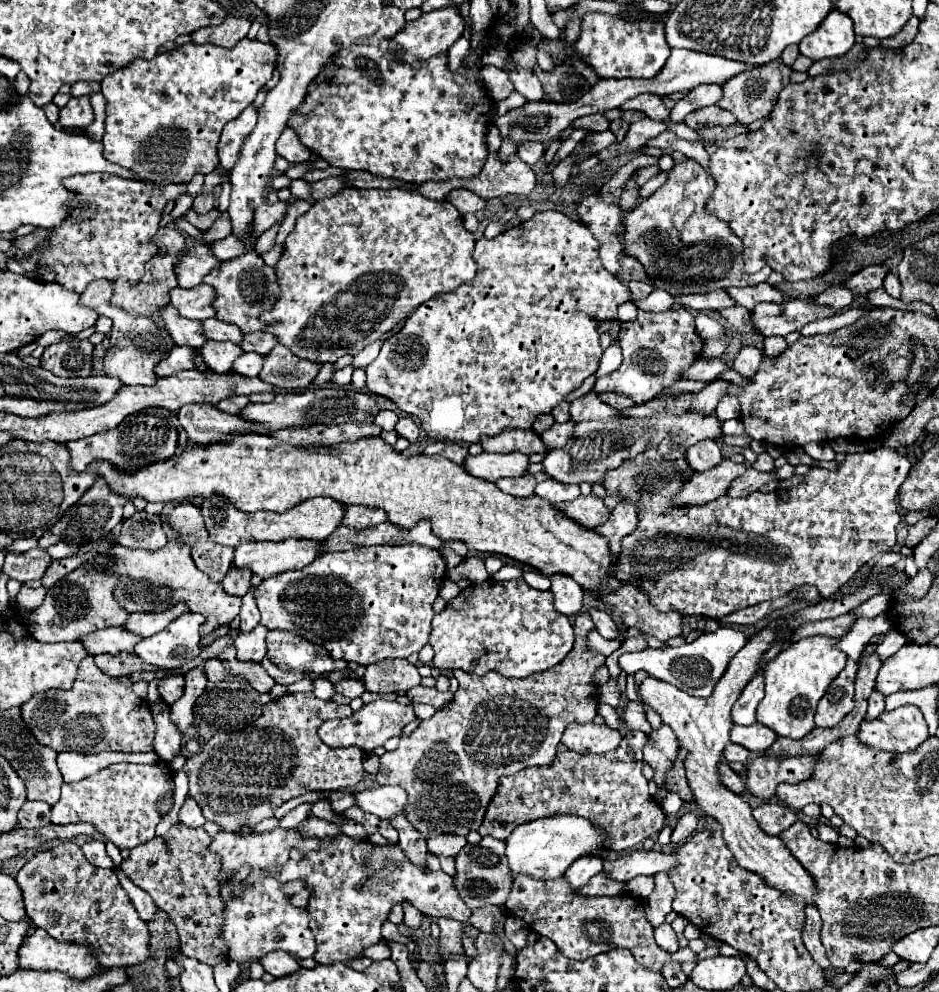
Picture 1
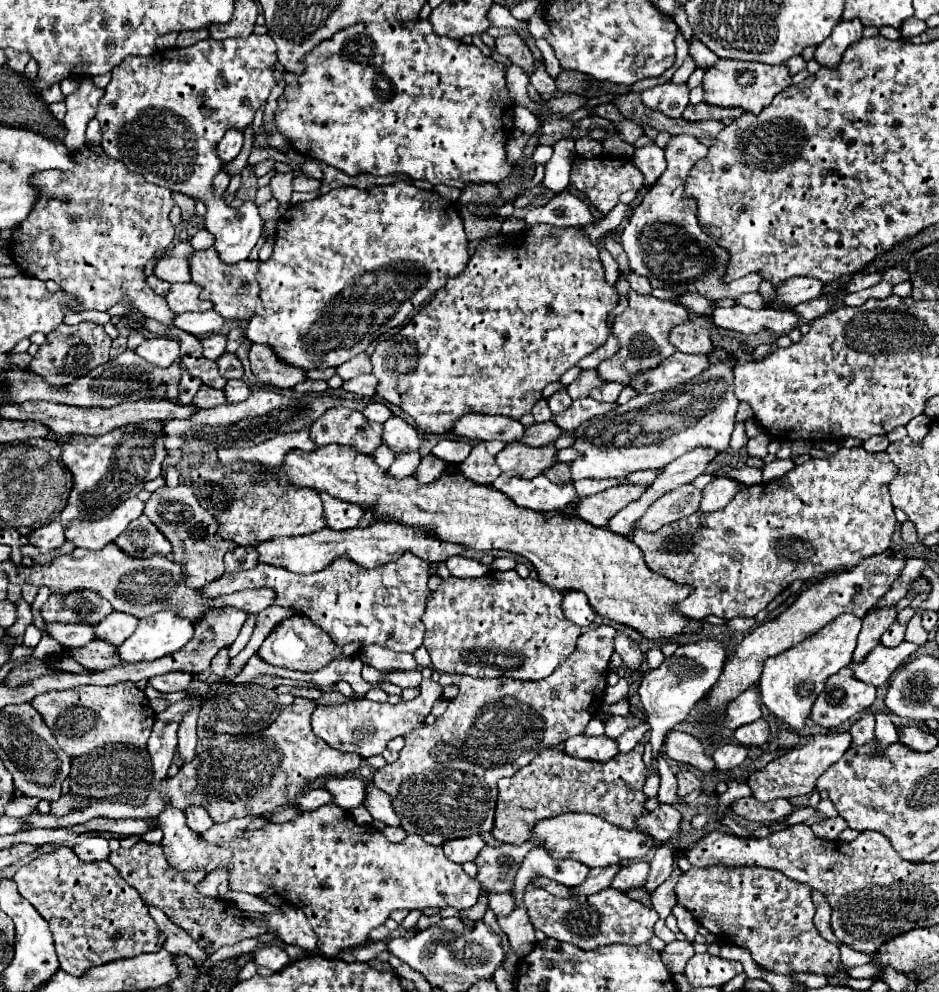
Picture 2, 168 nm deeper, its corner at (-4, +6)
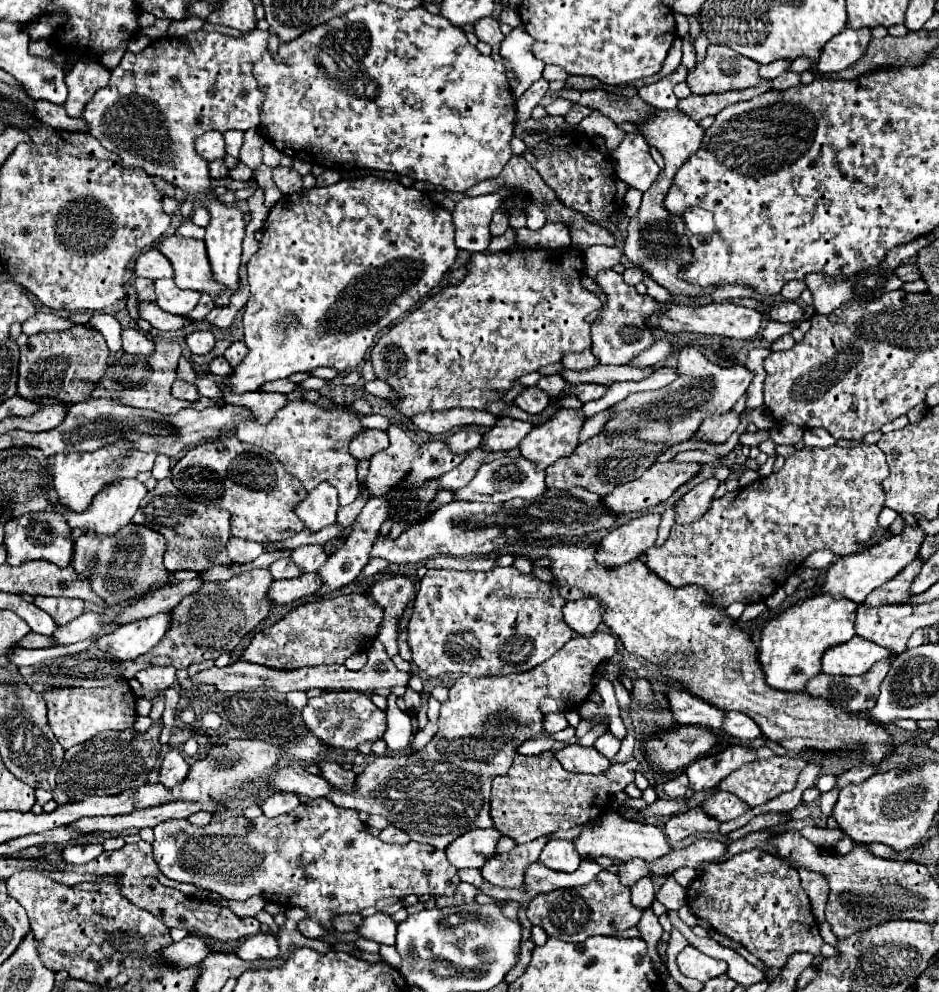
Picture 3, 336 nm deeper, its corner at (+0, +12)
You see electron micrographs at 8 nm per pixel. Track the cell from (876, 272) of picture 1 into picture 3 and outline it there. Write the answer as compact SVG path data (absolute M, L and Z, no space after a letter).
M902 264L896 268L896 276L902 280L902 282L914 282L918 278L922 278L922 272L918 270L916 264Z

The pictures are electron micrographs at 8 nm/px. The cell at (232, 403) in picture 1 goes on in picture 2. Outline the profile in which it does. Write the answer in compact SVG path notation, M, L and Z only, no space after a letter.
M204 384L196 392L192 404L196 404L198 408L216 408L218 404L226 404L226 394L224 394L224 390L216 390L216 388Z

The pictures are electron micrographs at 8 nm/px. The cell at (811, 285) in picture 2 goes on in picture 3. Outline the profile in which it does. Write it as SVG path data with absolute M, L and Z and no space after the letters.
M874 266L874 268L860 270L858 274L846 278L846 280L834 280L832 276L814 272L814 274L806 276L806 284L808 284L810 292L814 294L814 312L816 314L832 314L832 310L836 310L844 302L850 302L850 300L866 300L866 302L870 302L870 300L876 300L876 298L884 296L886 292L900 290L904 282L894 274L894 270L888 270L884 266Z

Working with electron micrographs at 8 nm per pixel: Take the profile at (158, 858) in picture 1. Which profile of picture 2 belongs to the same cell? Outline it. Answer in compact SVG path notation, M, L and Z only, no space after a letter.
M138 840L130 850L120 848L118 852L112 852L108 856L108 862L116 870L120 870L120 876L130 886L134 886L140 892L144 902L162 908L166 916L176 926L186 930L194 938L194 942L208 954L214 954L222 946L232 946L236 942L242 942L246 938L256 938L258 934L262 934L260 928L256 928L256 924L252 924L252 920L244 912L240 912L234 904L228 904L222 898L200 894L196 886L206 878L204 868L196 868L188 872L180 872L172 868L162 852L162 844L148 844L144 840Z

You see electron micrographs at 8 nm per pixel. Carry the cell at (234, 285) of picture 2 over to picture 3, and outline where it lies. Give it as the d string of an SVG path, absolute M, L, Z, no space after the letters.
M172 234L166 236L156 248L170 260L174 268L174 282L178 288L206 292L212 298L214 294L220 294L220 286L212 282L204 240Z

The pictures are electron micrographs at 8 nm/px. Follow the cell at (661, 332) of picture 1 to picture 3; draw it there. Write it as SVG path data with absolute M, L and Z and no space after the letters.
M602 270L596 274L594 282L606 294L606 304L598 312L594 312L588 322L592 326L592 354L600 360L600 364L626 364L642 350L654 344L652 332L646 326L646 320L654 314L660 314L660 304L648 294L638 294L634 286L626 284L620 274L614 270Z

